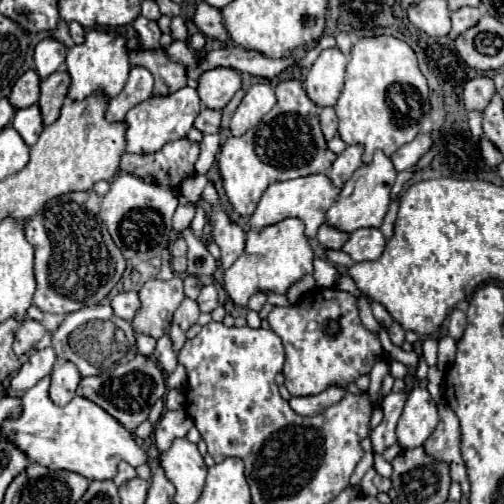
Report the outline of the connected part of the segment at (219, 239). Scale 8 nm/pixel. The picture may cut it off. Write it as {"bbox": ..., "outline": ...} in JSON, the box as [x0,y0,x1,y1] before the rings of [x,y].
{"bbox":[212,205,246,269],"outline":[[[216,205],[216,213],[212,219],[214,219],[212,237],[222,251],[220,265],[222,265],[222,269],[228,269],[244,253],[246,231],[242,227],[238,227],[236,223],[232,223],[228,219],[228,213],[222,211],[218,205]]]}

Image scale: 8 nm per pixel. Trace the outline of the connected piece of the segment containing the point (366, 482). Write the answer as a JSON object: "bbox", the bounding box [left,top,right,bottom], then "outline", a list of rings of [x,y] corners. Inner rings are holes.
{"bbox":[362,467,378,497],"outline":[[[374,467],[364,475],[364,479],[362,479],[362,493],[364,493],[364,495],[374,497],[374,495],[378,493],[378,491],[376,491],[376,487],[374,487],[374,483],[372,483],[374,475],[376,475],[376,469],[374,469]]]}

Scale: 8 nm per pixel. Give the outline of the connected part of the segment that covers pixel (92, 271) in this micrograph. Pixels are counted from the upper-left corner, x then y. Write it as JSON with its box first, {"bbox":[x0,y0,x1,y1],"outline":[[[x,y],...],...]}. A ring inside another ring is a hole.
{"bbox":[24,191,126,315],"outline":[[[94,191],[66,193],[48,201],[44,209],[24,225],[26,239],[34,247],[34,305],[42,313],[66,315],[88,305],[98,305],[120,281],[126,259],[114,245],[98,211],[100,197]]]}

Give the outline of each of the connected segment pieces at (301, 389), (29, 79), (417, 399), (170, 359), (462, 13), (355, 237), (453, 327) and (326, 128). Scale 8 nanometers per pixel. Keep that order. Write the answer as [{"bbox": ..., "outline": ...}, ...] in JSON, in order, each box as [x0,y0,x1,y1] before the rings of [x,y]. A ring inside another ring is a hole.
[{"bbox":[268,287,384,395],"outline":[[[336,287],[316,289],[292,307],[274,307],[268,315],[272,331],[282,339],[286,351],[284,377],[290,395],[318,395],[332,385],[346,387],[356,377],[368,375],[372,363],[384,357],[384,349],[376,333],[368,331],[356,307],[356,297]]]},{"bbox":[8,69,40,109],"outline":[[[30,69],[16,81],[16,85],[10,91],[8,101],[14,109],[26,109],[26,107],[34,105],[38,101],[38,97],[40,97],[40,79],[38,79],[36,71]]]},{"bbox":[396,387,438,449],"outline":[[[416,387],[404,405],[404,413],[396,427],[398,445],[402,449],[420,447],[432,435],[436,425],[438,425],[436,403],[432,401],[426,389]]]},{"bbox":[154,335,178,373],"outline":[[[168,335],[160,337],[160,341],[156,343],[156,351],[154,351],[154,357],[156,357],[156,363],[160,365],[160,369],[164,373],[172,373],[178,365],[176,361],[176,353],[172,351],[172,341]]]},{"bbox":[450,7,482,39],"outline":[[[464,7],[452,13],[452,31],[450,31],[450,39],[460,37],[462,33],[466,33],[468,29],[472,29],[478,21],[480,21],[482,13],[480,9],[472,9],[472,7]]]},{"bbox":[342,229,386,261],"outline":[[[358,229],[350,233],[350,239],[342,251],[346,251],[354,261],[372,261],[382,255],[384,245],[386,239],[380,229]]]},{"bbox":[448,309,466,339],"outline":[[[454,309],[452,313],[450,313],[450,325],[448,325],[448,333],[450,333],[450,337],[452,339],[460,339],[462,337],[462,333],[464,333],[464,329],[466,329],[466,313],[462,311],[462,309]]]},{"bbox":[320,107,338,141],"outline":[[[324,107],[320,109],[320,127],[324,131],[326,141],[330,141],[336,135],[336,127],[338,127],[338,117],[334,113],[332,107]]]}]

